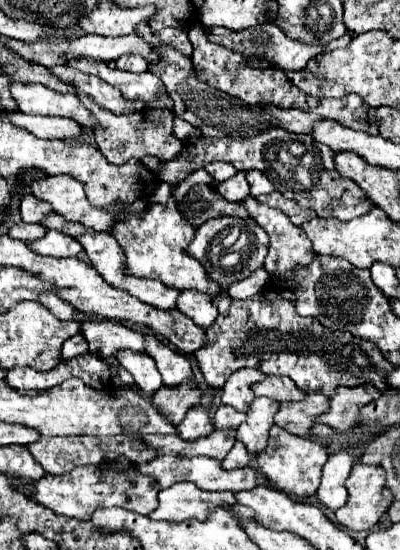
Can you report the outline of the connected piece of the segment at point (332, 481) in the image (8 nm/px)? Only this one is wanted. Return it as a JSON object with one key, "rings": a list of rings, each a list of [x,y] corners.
{"rings":[[[348,448],[340,450],[336,454],[330,454],[328,462],[322,468],[322,482],[316,492],[318,500],[336,512],[342,508],[348,500],[348,490],[346,490],[346,478],[352,472],[352,460],[354,456],[360,456],[362,452],[358,448]]]}

